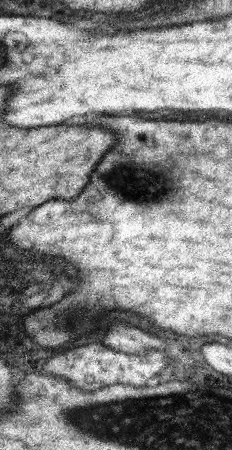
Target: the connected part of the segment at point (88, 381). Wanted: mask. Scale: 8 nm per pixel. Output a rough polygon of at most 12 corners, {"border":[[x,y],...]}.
{"border":[[103,342],[55,354],[42,373],[92,392],[145,386],[163,351],[133,355]]}

